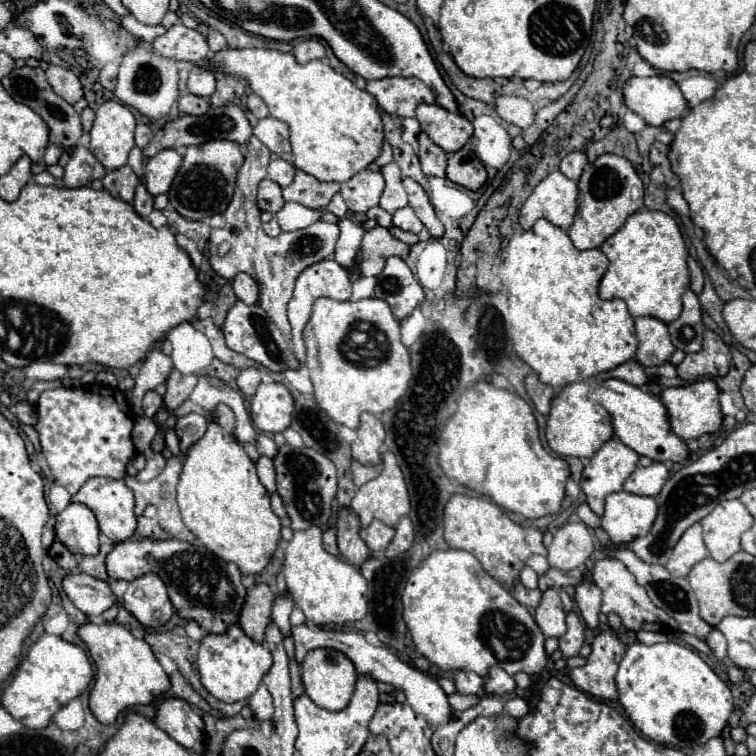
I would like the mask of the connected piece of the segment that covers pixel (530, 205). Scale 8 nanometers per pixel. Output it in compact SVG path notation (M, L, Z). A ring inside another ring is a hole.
M559 170L545 176L521 206L519 224L523 230L533 228L535 220L545 218L561 230L569 230L577 212L577 182Z

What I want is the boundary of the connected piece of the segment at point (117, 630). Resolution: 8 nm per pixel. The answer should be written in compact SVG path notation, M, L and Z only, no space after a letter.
M85 622L77 628L77 636L91 650L91 658L95 664L95 678L93 678L93 688L89 694L89 708L99 722L103 724L115 722L117 714L123 708L147 704L153 700L155 694L161 694L169 688L169 678L163 672L161 664L155 660L151 646L145 640L135 638L121 624Z

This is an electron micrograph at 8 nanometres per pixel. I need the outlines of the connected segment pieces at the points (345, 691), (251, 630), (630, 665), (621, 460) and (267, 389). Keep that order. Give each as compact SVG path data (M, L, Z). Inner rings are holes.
M317 648L307 652L305 660L301 662L301 682L305 686L305 694L321 708L325 710L341 710L347 706L353 688L355 688L355 680L357 680L357 672L351 664L351 660L347 660L341 652L337 650L327 650L327 648Z
M257 582L247 590L247 598L239 612L237 624L255 642L263 642L265 626L271 620L271 600L273 600L273 592L263 582Z
M633 642L627 648L627 654L623 656L617 672L618 702L627 717L633 722L633 726L640 730L641 734L653 742L673 746L673 748L697 748L711 740L713 736L719 736L723 726L727 724L729 714L733 712L733 696L729 686L711 670L695 650L687 648L679 642L665 642L665 644L641 644Z
M613 438L607 440L591 458L591 462L583 468L581 490L585 492L589 508L597 516L603 516L605 496L623 488L623 482L635 470L637 460L637 452L621 444L621 440Z
M279 382L259 384L251 400L251 420L263 432L283 432L291 424L293 396Z

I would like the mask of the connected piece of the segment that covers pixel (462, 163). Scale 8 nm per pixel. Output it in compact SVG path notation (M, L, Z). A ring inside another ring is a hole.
M457 150L447 154L447 178L471 192L477 192L487 182L487 172L473 150Z

